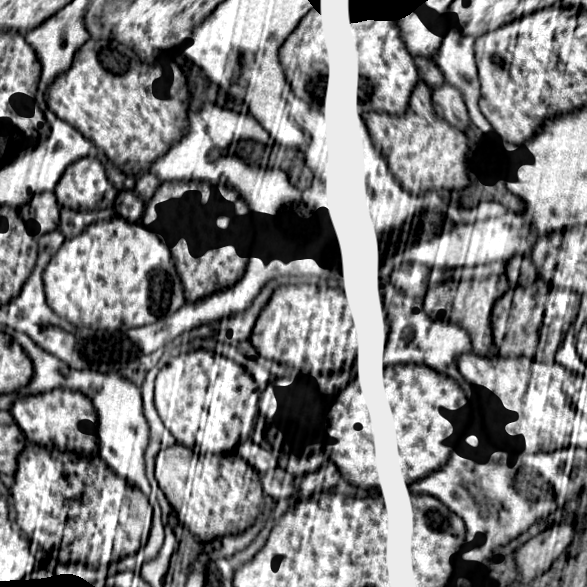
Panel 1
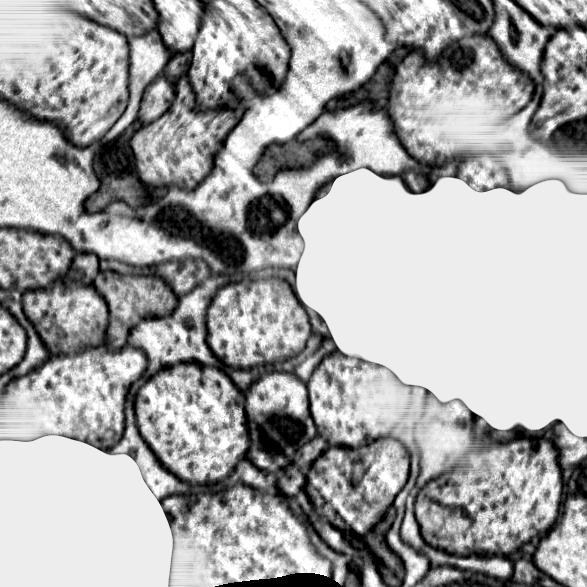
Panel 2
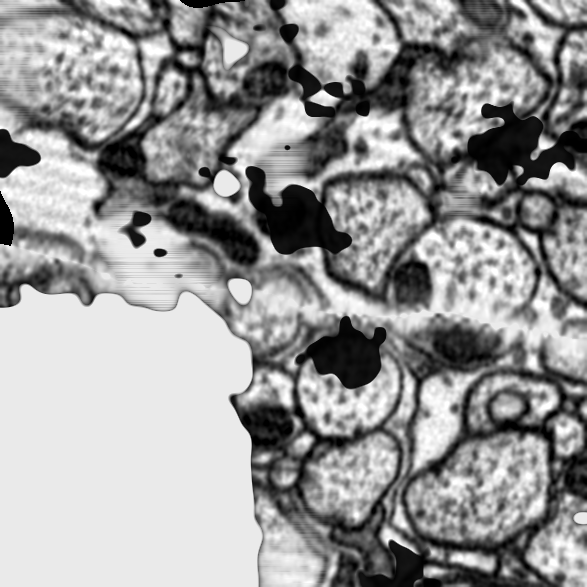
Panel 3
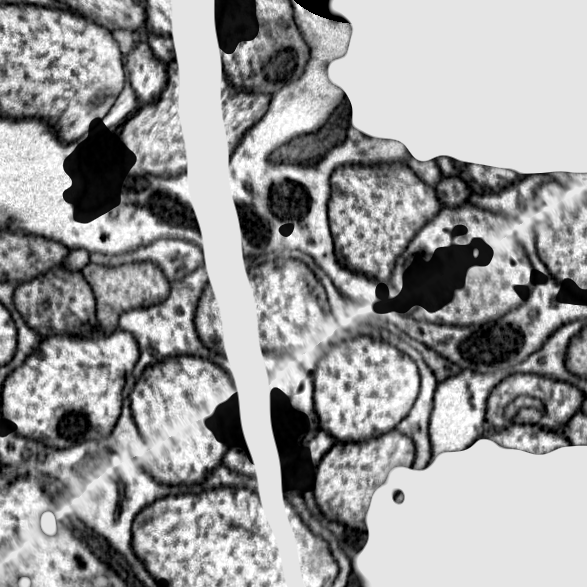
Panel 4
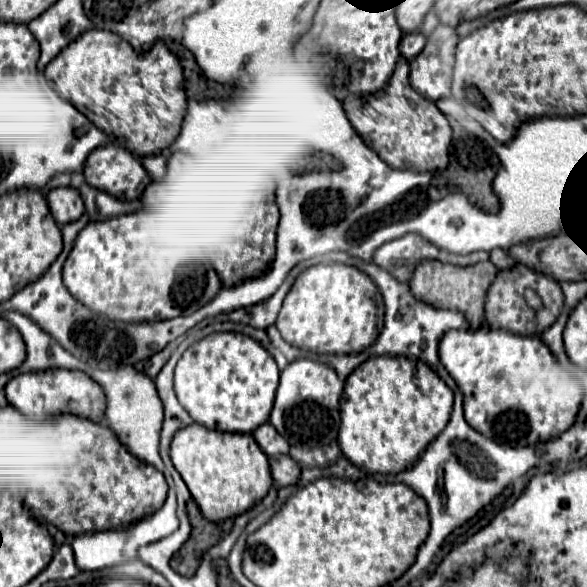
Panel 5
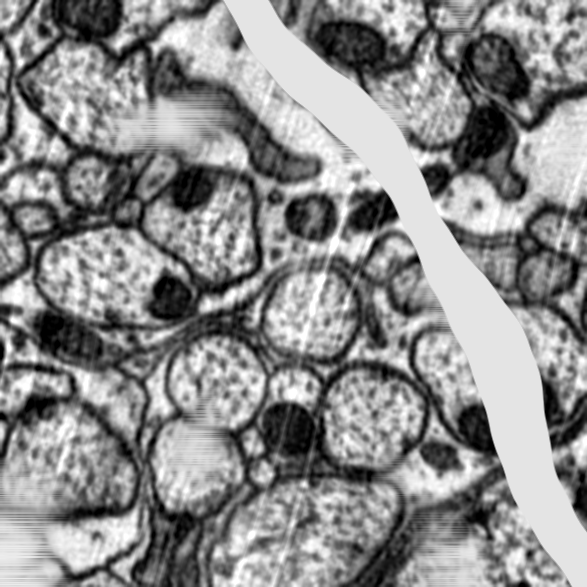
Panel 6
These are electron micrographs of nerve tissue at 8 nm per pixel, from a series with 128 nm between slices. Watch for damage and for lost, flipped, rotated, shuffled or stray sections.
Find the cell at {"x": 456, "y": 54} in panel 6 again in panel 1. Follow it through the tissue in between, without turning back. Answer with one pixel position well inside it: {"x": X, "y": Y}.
{"x": 449, "y": 102}

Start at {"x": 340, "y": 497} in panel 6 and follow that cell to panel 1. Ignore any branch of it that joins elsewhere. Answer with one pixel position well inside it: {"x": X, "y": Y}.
{"x": 358, "y": 555}

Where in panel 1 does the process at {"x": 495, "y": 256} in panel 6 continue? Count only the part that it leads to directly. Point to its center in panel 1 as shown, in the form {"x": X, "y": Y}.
{"x": 467, "y": 302}

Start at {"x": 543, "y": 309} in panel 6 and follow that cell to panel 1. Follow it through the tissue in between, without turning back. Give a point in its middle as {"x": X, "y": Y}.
{"x": 529, "y": 406}

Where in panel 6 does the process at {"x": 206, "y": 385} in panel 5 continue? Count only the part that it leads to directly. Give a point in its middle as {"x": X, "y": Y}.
{"x": 221, "y": 380}

